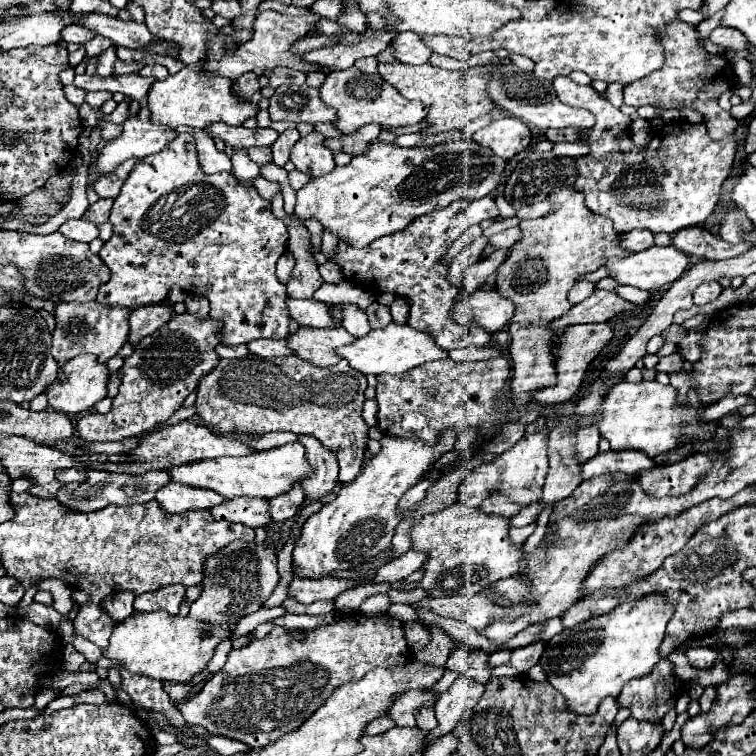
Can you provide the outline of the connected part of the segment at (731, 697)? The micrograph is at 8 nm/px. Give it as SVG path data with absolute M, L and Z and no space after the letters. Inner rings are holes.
M739 674L729 678L725 684L717 686L717 698L711 706L709 712L701 712L695 718L689 718L683 728L681 728L681 740L687 748L703 748L709 740L713 740L713 736L717 734L717 730L725 728L727 724L741 724L741 720L745 720L745 716L755 708L755 702L749 698L749 694L755 688L755 676L747 676L747 674Z

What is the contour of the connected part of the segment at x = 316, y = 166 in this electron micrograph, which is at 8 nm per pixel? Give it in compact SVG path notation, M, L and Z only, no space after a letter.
M311 132L305 138L299 138L299 142L291 150L291 162L297 170L309 174L309 176L323 176L333 170L333 152L323 144L325 136L319 132Z

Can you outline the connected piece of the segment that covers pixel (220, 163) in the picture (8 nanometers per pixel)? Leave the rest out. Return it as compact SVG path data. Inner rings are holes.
M178 126L175 131L191 132L197 144L197 156L199 156L199 166L205 174L217 174L217 172L231 172L231 162L225 152L217 152L213 146L213 140L205 134L205 130L191 128L188 126Z

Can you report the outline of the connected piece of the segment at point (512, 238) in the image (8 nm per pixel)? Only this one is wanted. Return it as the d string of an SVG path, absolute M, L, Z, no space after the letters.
M509 228L505 232L499 232L499 234L491 236L489 238L489 244L495 250L509 250L517 240L519 240L519 228Z

